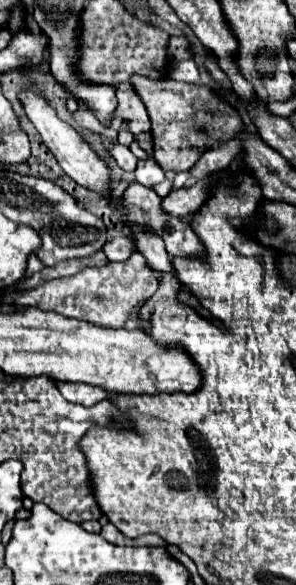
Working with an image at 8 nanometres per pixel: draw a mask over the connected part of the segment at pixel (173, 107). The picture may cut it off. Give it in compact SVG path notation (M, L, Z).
M134 74L132 86L148 110L148 116L152 122L154 158L164 172L174 172L174 174L184 172L194 166L202 150L208 150L202 138L194 138L194 134L198 134L196 132L198 124L210 126L210 134L214 134L214 138L210 138L212 140L210 148L216 148L228 142L230 138L238 136L242 130L240 114L230 110L230 106L222 106L222 102L214 102L214 94L210 94L210 88L202 84L186 84L186 82L176 82L170 78L152 80L148 76Z

